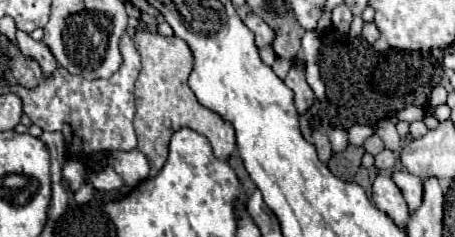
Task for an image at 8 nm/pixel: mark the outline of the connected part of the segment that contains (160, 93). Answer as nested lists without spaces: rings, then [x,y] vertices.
[[[137,29],[135,33],[135,47],[141,53],[141,75],[137,79],[134,88],[137,113],[133,119],[135,135],[139,139],[139,151],[149,159],[151,163],[151,177],[155,177],[165,161],[167,161],[167,145],[171,135],[177,129],[189,127],[201,135],[205,135],[213,147],[213,153],[219,159],[227,159],[235,151],[235,133],[233,125],[229,121],[221,121],[217,113],[211,109],[205,109],[193,91],[187,85],[187,77],[193,67],[193,55],[189,45],[181,41],[179,37],[163,37],[157,31],[149,29]]]

